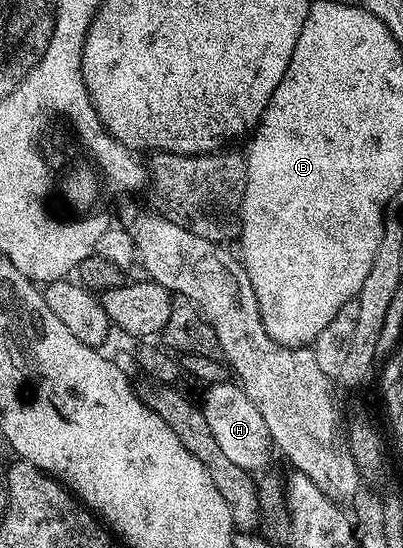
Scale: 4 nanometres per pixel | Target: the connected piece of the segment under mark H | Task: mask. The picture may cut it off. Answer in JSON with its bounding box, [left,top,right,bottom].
[201,381,273,473]

